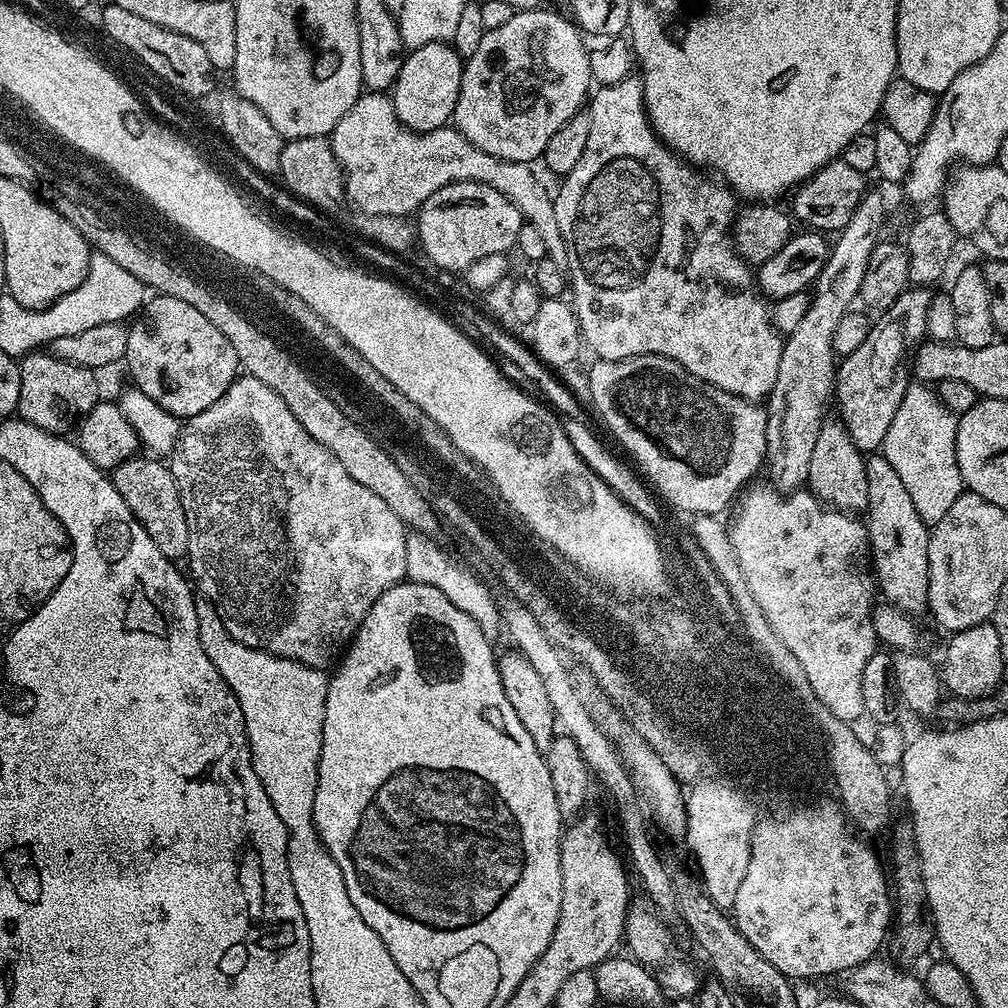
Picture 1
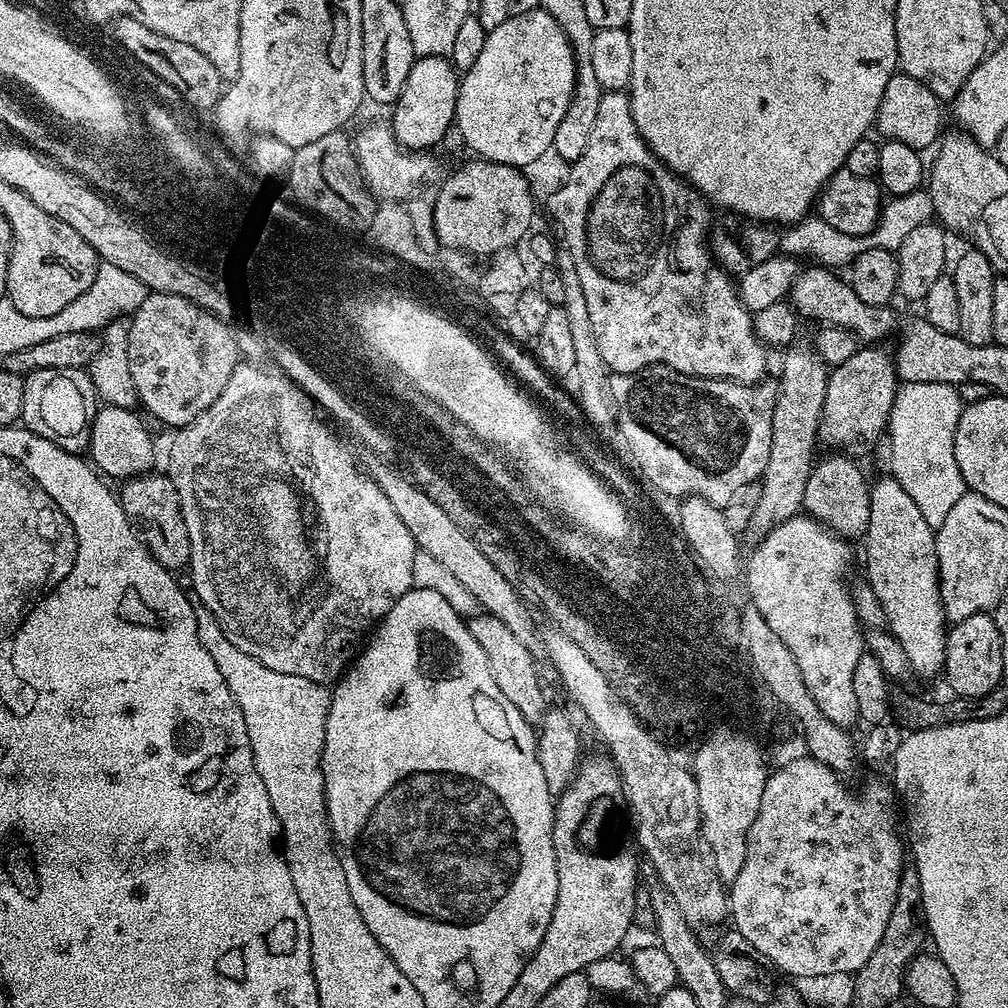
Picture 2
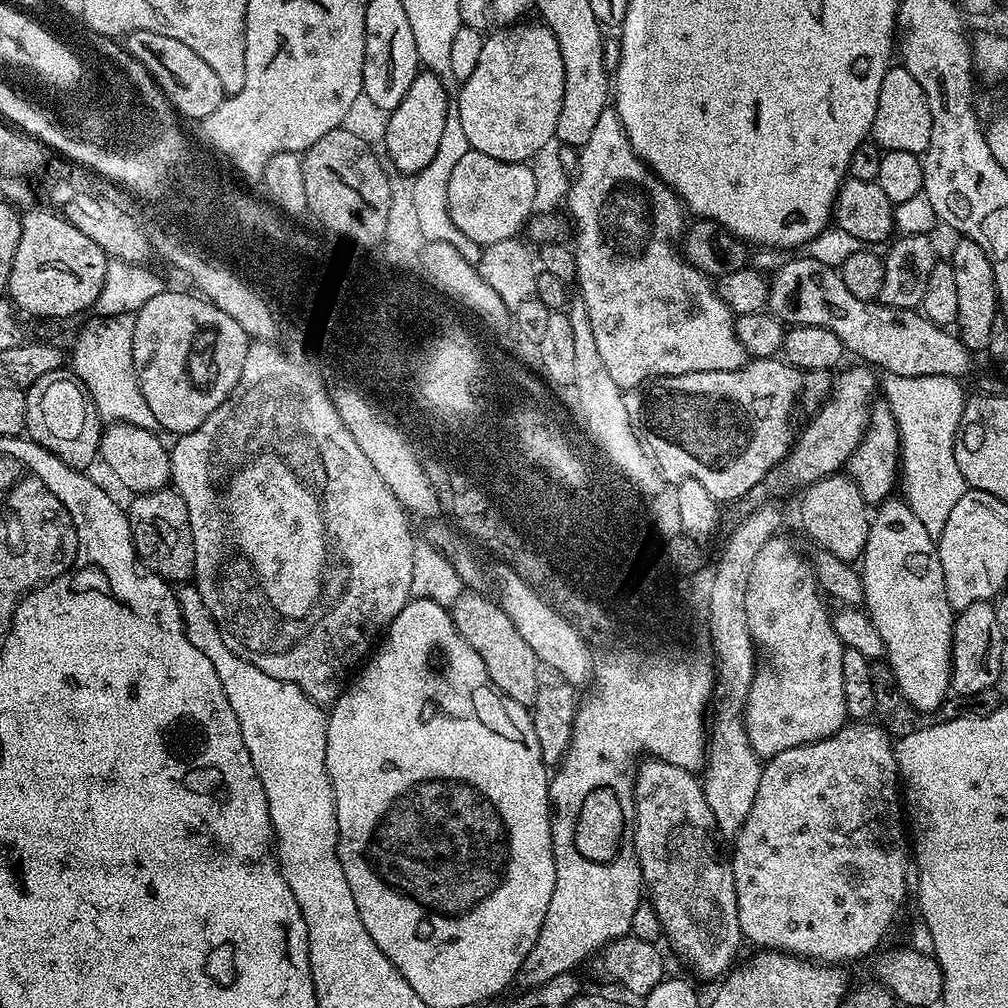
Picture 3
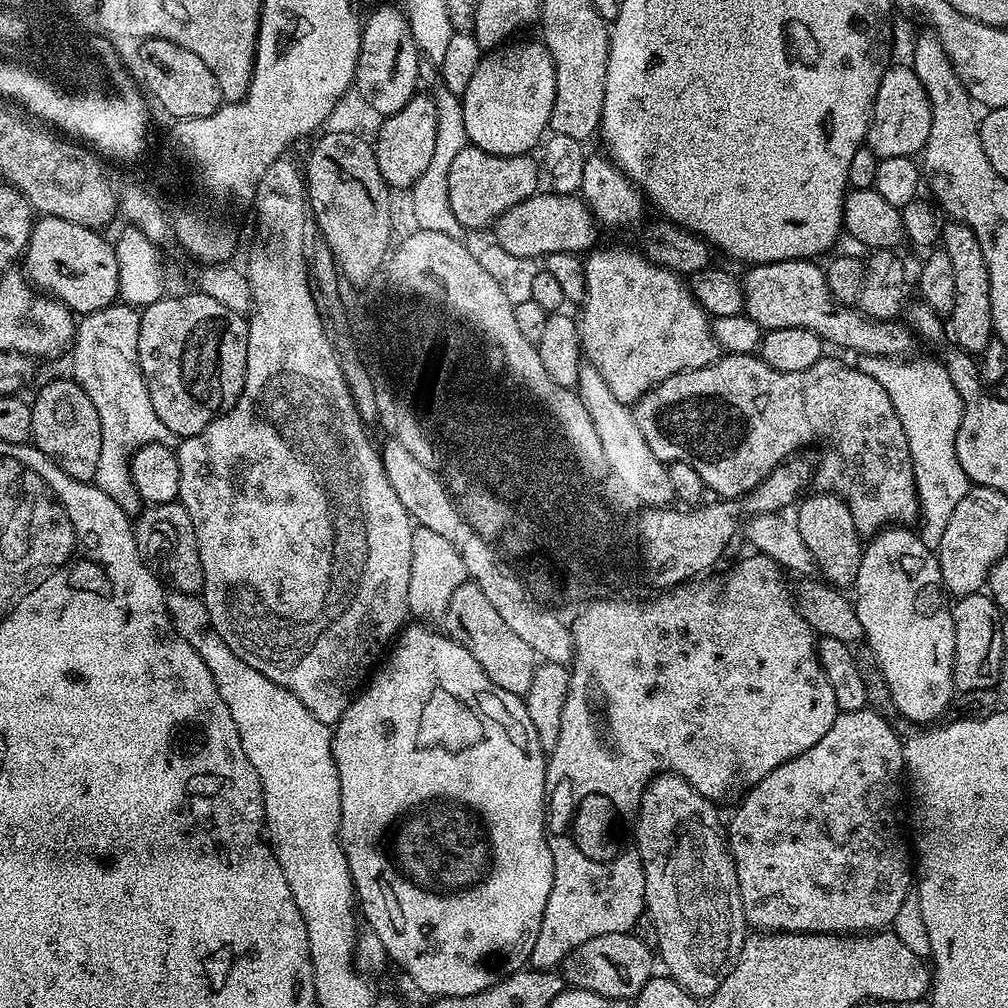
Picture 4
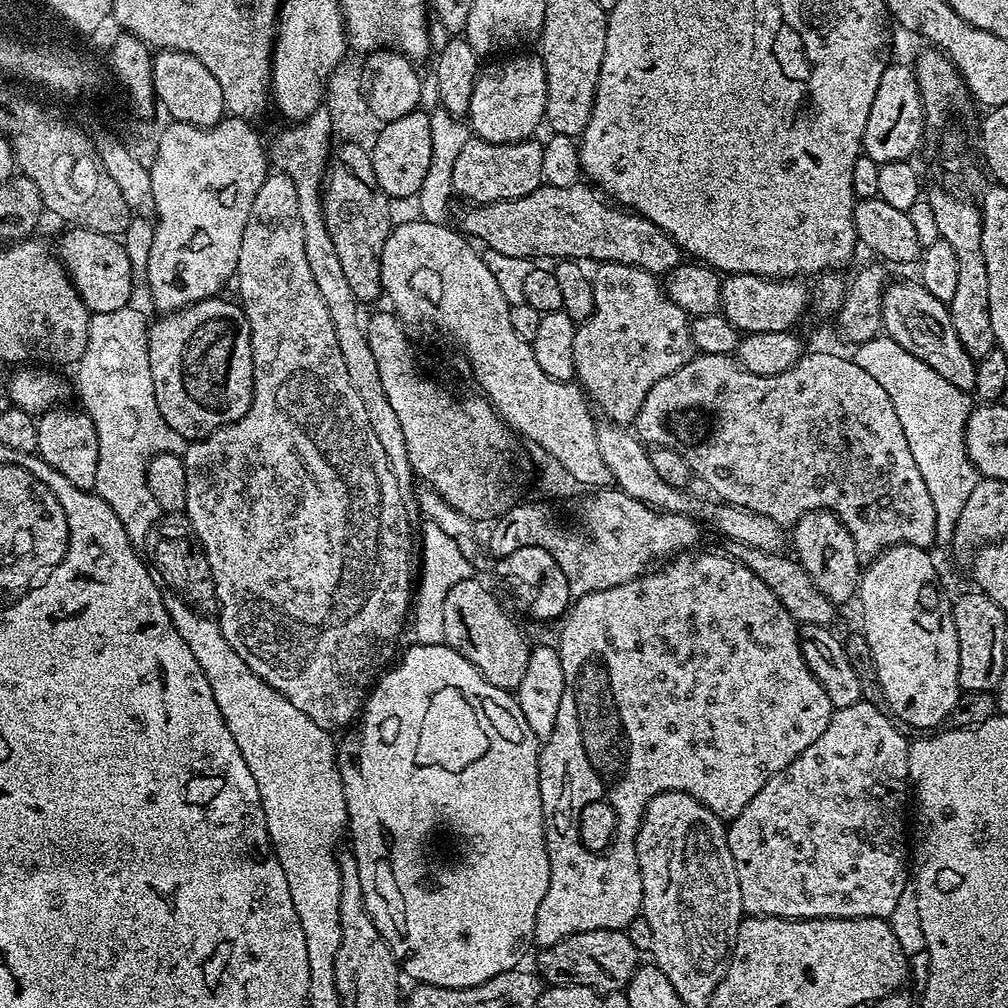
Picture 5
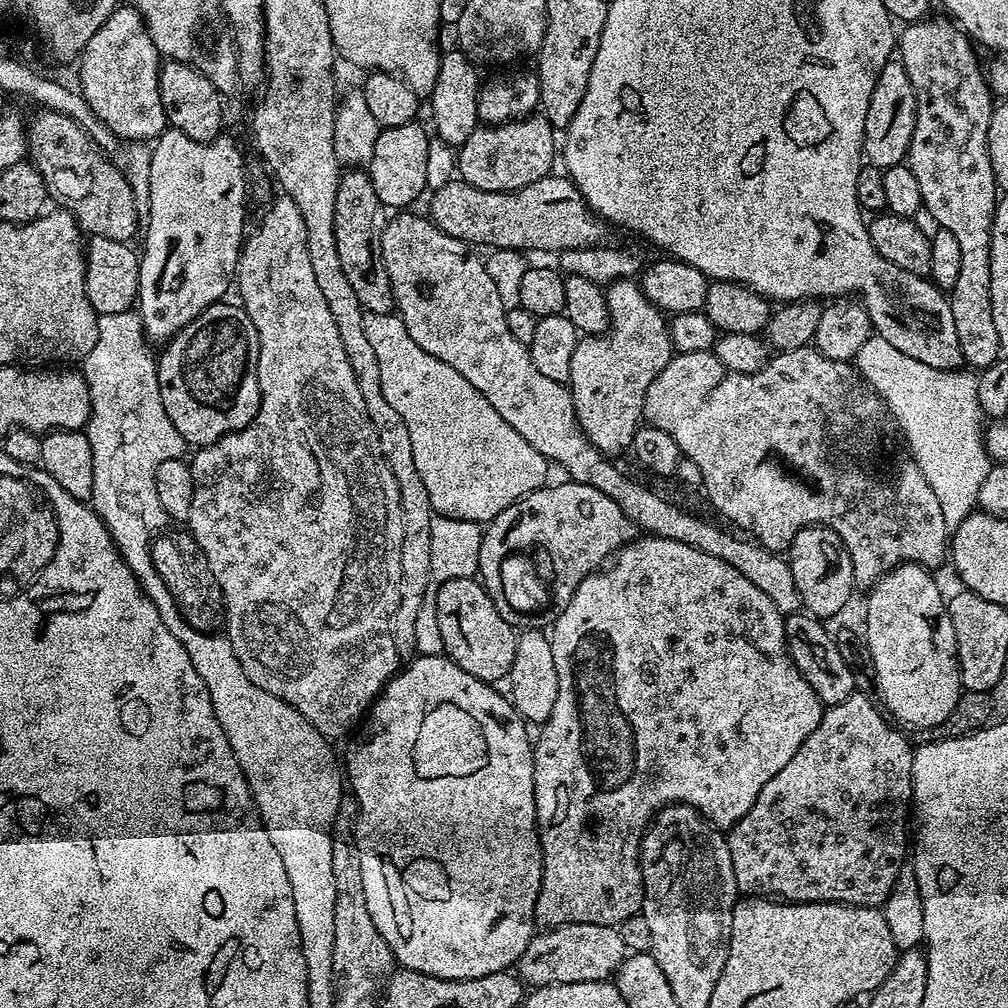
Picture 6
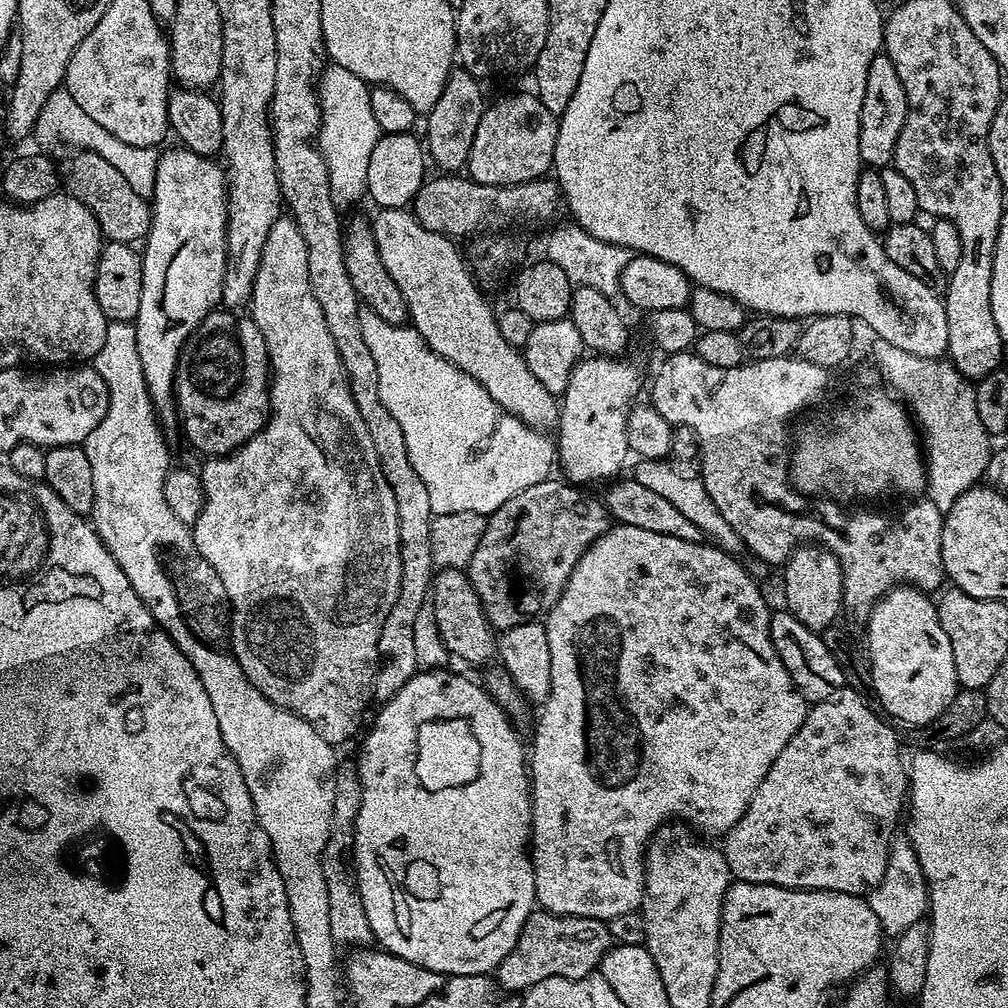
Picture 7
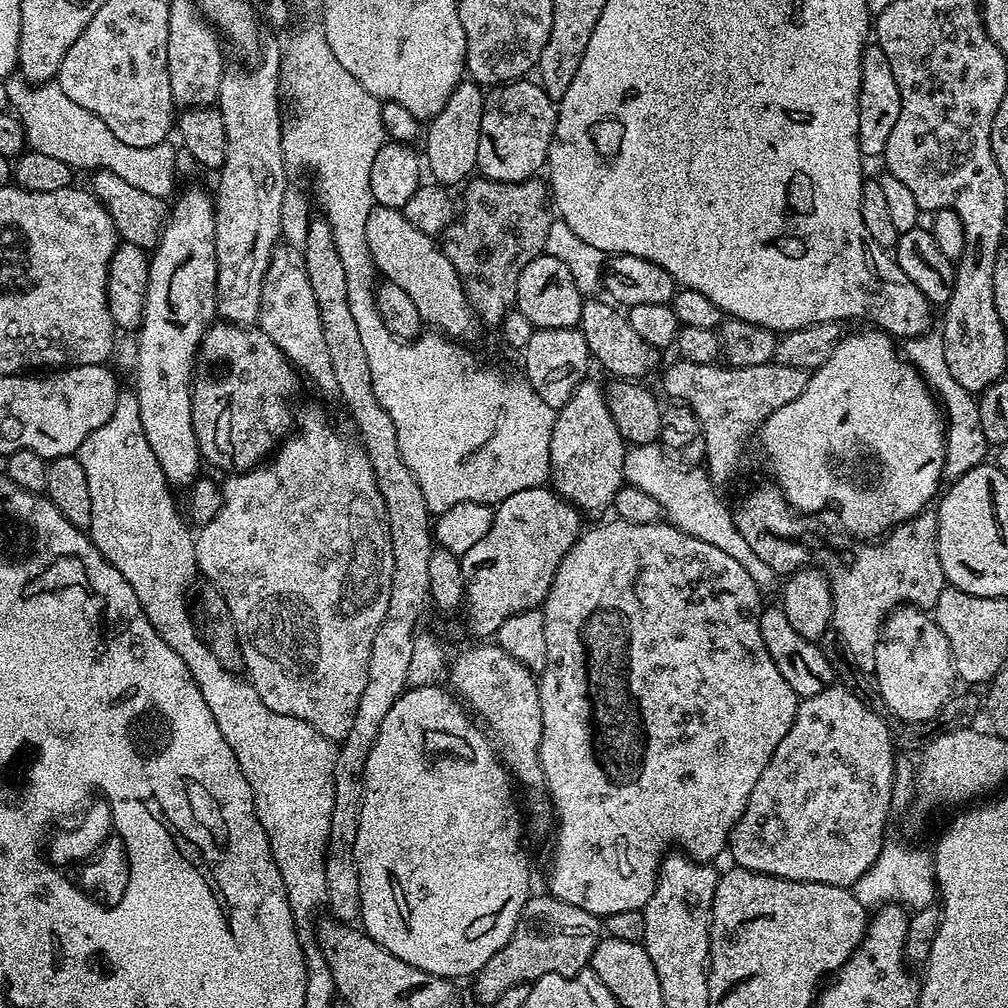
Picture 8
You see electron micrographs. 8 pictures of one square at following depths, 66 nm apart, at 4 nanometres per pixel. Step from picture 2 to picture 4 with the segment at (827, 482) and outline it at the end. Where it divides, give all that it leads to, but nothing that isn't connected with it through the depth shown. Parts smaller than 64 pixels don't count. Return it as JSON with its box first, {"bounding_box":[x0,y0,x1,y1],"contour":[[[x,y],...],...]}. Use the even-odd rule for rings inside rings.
{"bounding_box":[794,492,862,590],"contour":[[[816,492],[811,495],[805,495],[799,501],[798,507],[795,509],[797,512],[794,514],[794,521],[807,549],[816,560],[819,575],[828,584],[844,590],[847,584],[849,587],[856,583],[862,551],[862,537],[854,526],[854,518],[850,514],[848,503],[845,500],[830,492]]]}

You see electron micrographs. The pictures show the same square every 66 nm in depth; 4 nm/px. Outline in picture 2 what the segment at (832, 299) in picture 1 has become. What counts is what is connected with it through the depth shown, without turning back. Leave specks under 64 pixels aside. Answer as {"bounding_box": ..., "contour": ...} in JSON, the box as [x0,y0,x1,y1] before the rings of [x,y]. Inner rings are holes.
{"bounding_box":[740,343,828,550],"contour":[[[793,343],[783,353],[783,356],[785,356],[780,368],[775,412],[772,419],[770,459],[760,479],[760,487],[762,486],[760,496],[748,518],[744,532],[741,531],[740,534],[741,543],[750,550],[759,545],[774,526],[781,525],[782,522],[797,515],[803,509],[806,482],[809,481],[809,475],[812,472],[812,466],[816,458],[814,448],[817,448],[819,441],[822,403],[825,402],[826,386],[828,385],[828,368],[821,357],[814,351],[811,343],[800,343]]]}

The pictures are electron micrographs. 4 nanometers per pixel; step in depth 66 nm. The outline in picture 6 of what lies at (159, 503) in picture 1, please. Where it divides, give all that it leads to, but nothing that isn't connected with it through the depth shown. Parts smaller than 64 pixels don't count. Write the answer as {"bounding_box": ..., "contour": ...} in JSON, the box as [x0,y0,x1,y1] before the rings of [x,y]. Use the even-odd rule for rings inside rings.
{"bounding_box":[153,531,226,633],"contour":[[[161,531],[153,539],[154,570],[158,570],[162,582],[166,582],[166,590],[170,590],[170,594],[180,606],[180,613],[188,620],[190,627],[196,628],[199,632],[211,633],[223,629],[226,624],[224,595],[218,586],[218,578],[214,578],[214,570],[210,570],[206,554],[200,549],[191,532],[168,531]]]}

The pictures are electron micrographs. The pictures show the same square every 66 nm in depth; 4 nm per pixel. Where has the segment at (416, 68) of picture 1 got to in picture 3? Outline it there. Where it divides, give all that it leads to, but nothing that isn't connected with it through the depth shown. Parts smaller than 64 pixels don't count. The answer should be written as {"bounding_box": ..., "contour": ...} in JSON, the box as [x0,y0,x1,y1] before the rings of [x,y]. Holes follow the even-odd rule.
{"bounding_box":[384,70,450,174],"contour":[[[431,70],[417,72],[406,98],[398,102],[393,112],[387,113],[388,125],[384,128],[384,148],[392,159],[392,164],[400,172],[417,174],[433,162],[441,143],[442,130],[445,129],[447,112],[450,105],[449,89]]]}

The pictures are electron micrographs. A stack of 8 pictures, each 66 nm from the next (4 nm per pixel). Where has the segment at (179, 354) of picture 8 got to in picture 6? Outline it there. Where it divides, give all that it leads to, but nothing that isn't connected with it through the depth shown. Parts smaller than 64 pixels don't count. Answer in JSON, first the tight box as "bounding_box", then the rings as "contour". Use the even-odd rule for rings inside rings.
{"bounding_box":[138,127,248,342],"contour":[[[169,127],[161,136],[157,136],[151,145],[150,158],[150,198],[149,212],[146,215],[148,229],[145,230],[144,252],[139,253],[140,257],[140,294],[138,297],[138,311],[144,323],[144,334],[149,341],[167,342],[171,340],[178,330],[182,330],[190,322],[202,314],[212,304],[221,303],[228,292],[228,287],[233,287],[240,262],[240,249],[246,239],[246,227],[244,228],[244,203],[248,200],[248,172],[244,169],[244,156],[240,148],[231,140],[227,134],[221,134],[210,142],[194,142],[194,138],[186,138],[178,129]]]}

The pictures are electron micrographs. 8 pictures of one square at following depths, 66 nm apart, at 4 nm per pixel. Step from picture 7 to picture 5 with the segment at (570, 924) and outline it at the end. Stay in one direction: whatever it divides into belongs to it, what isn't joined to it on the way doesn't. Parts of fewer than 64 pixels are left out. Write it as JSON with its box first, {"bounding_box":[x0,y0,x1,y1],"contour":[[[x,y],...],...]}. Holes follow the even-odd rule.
{"bounding_box":[538,930,642,994],"contour":[[[586,930],[570,934],[562,938],[562,942],[554,942],[554,946],[543,949],[539,955],[538,972],[549,985],[586,986],[605,994],[623,993],[642,963],[642,953],[624,930]]]}

